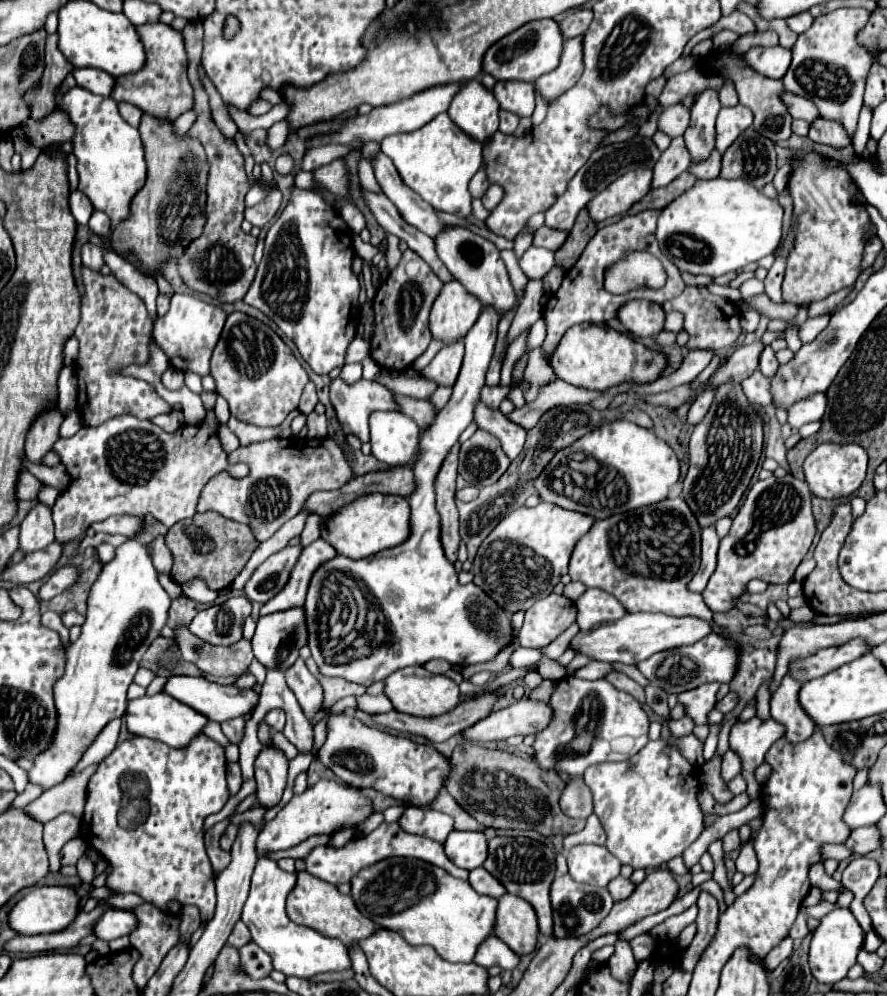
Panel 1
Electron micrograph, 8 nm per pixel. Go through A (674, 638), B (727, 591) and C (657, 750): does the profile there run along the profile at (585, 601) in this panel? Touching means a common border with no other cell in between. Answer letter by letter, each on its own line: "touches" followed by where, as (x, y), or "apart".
A: touches (603, 623)
B: apart
C: apart

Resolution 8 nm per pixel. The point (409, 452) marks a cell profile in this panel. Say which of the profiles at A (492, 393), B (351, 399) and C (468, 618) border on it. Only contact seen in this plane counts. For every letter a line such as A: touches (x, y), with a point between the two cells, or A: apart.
A: apart
B: touches (374, 412)
C: touches (420, 449)

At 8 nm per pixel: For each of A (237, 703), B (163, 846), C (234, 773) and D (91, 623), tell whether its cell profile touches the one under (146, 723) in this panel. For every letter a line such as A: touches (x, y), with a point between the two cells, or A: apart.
A: touches (186, 704)
B: touches (166, 743)
C: apart
D: touches (125, 710)

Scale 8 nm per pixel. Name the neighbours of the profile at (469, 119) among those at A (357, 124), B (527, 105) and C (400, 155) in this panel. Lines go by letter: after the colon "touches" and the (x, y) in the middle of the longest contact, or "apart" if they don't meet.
A: touches (453, 97)
B: touches (495, 98)
C: touches (462, 130)

